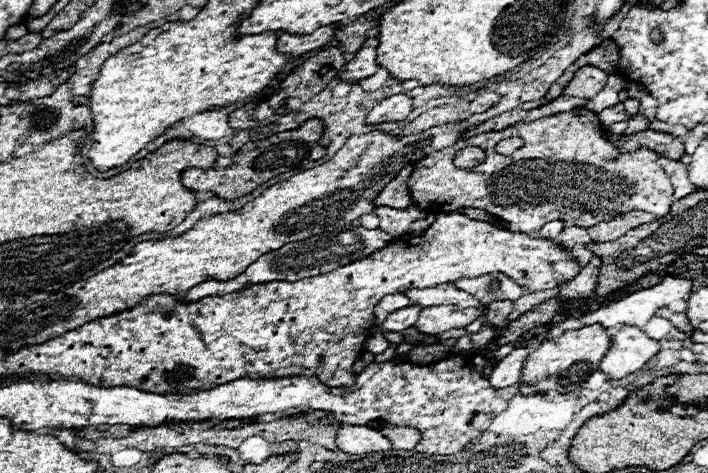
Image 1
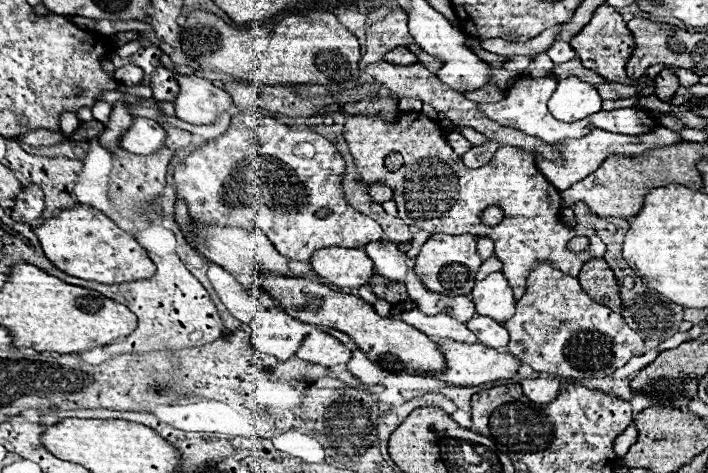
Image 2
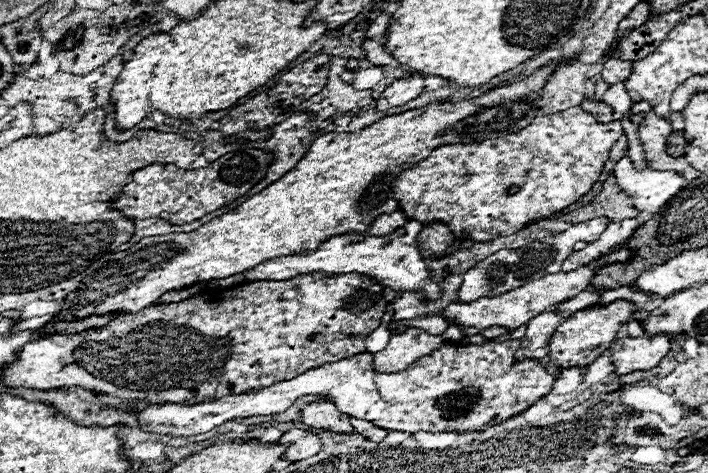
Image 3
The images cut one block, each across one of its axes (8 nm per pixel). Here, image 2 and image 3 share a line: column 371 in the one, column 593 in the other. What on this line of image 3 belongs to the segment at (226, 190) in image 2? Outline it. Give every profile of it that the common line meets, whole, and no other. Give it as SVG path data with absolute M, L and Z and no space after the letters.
M592 218L584 224L576 224L556 236L548 236L544 240L532 242L528 248L520 248L520 250L500 250L488 258L484 258L480 264L476 264L474 268L470 268L466 274L462 274L462 284L458 288L458 300L460 302L474 302L478 298L488 298L488 296L498 296L504 294L508 290L520 288L526 282L534 280L534 278L542 278L546 274L556 274L560 272L562 262L566 260L566 256L574 250L574 242L582 240L586 244L596 242L600 238L600 234L604 232L604 228L608 228L608 218Z

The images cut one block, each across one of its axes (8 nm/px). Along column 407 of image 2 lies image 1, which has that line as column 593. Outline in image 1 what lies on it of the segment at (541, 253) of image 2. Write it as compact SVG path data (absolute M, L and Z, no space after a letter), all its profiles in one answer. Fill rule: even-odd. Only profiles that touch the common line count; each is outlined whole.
M574 108L534 122L518 122L504 130L482 132L460 140L450 148L422 158L408 178L408 188L412 202L424 212L480 208L504 220L510 232L528 232L530 236L538 234L552 218L566 220L566 226L592 226L628 210L644 210L660 218L670 212L670 204L674 202L670 178L656 164L656 152L638 148L620 154L620 150L604 138L596 114L586 108ZM512 136L522 138L524 146L508 158L498 158L494 152L496 144ZM468 146L482 148L486 160L474 170L460 170L452 164L452 158Z

